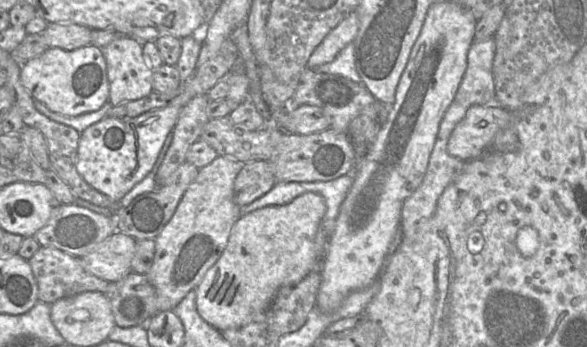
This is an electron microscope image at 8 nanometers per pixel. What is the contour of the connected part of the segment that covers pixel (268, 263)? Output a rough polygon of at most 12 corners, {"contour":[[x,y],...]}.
{"contour":[[323,197],[240,215],[195,289],[219,331],[319,269]]}

